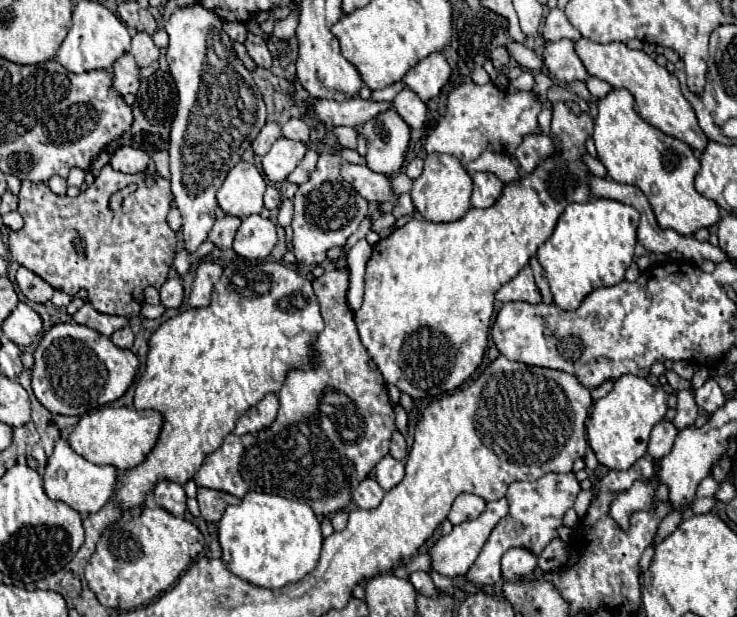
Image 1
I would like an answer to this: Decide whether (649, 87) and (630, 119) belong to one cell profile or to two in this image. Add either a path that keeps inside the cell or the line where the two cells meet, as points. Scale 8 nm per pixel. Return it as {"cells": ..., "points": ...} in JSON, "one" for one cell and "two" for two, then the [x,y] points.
{"cells":"two","points":[[613,89],[625,88],[628,90],[635,98],[635,109],[638,111],[638,114],[646,122],[662,130],[664,134],[668,134]]}

